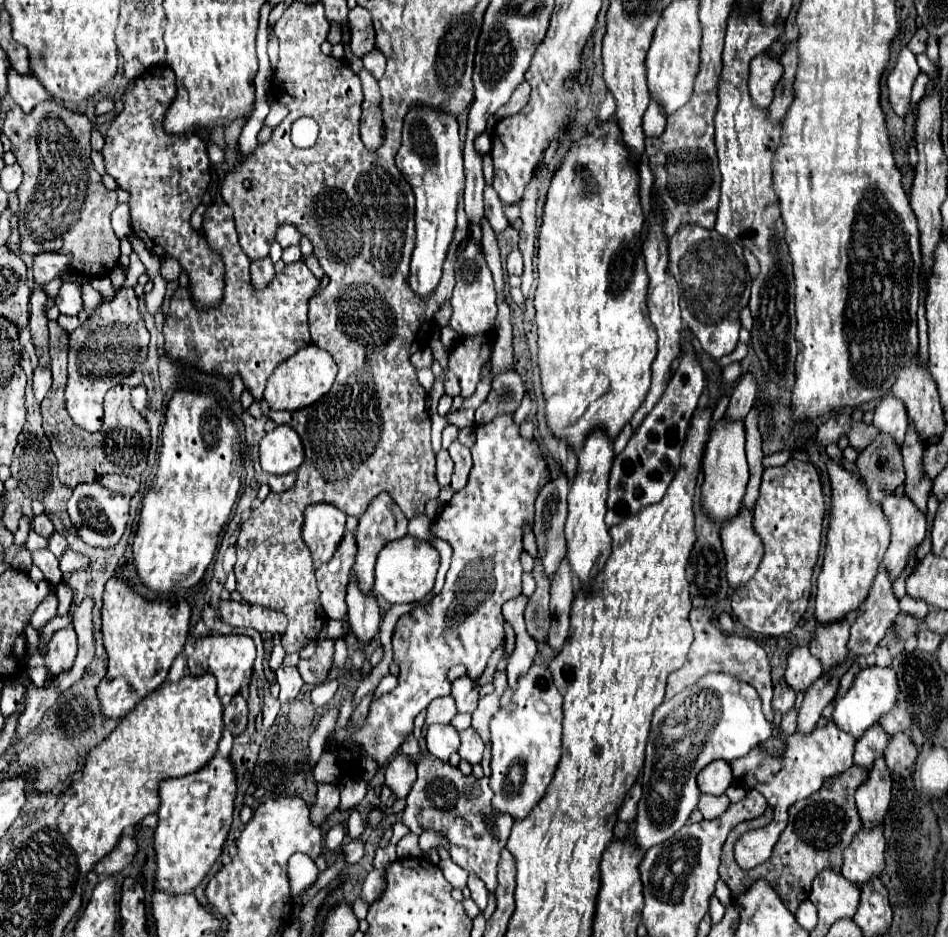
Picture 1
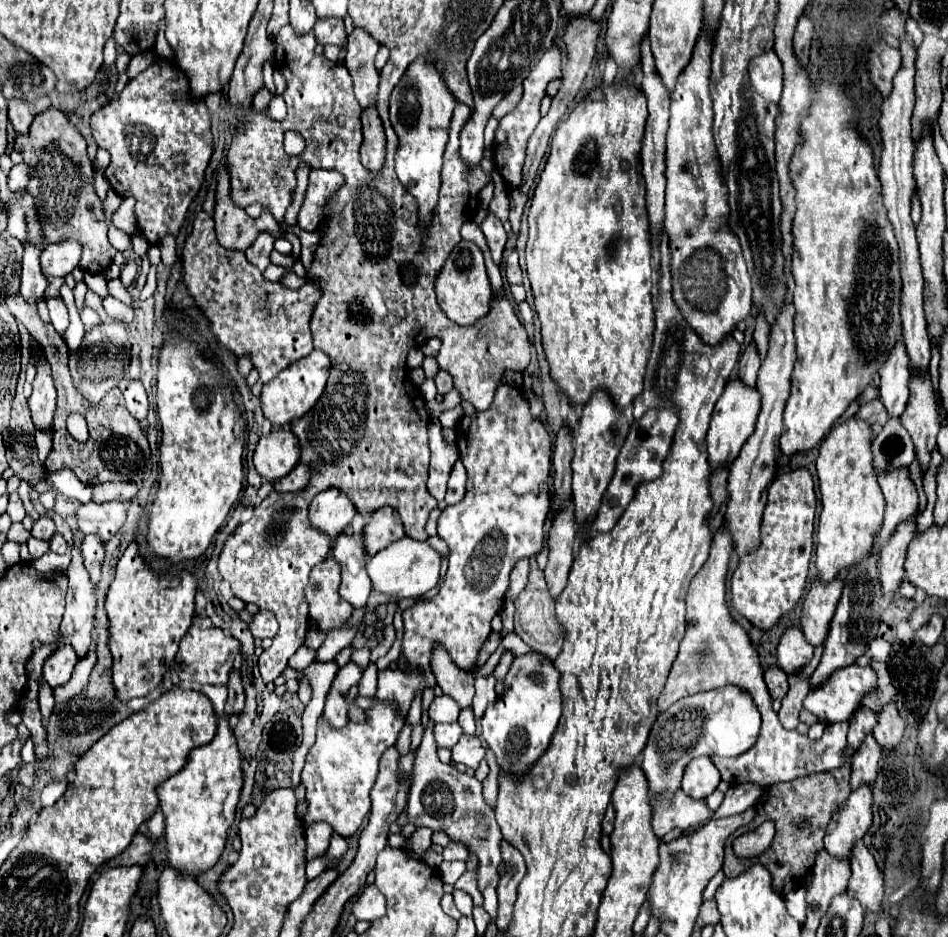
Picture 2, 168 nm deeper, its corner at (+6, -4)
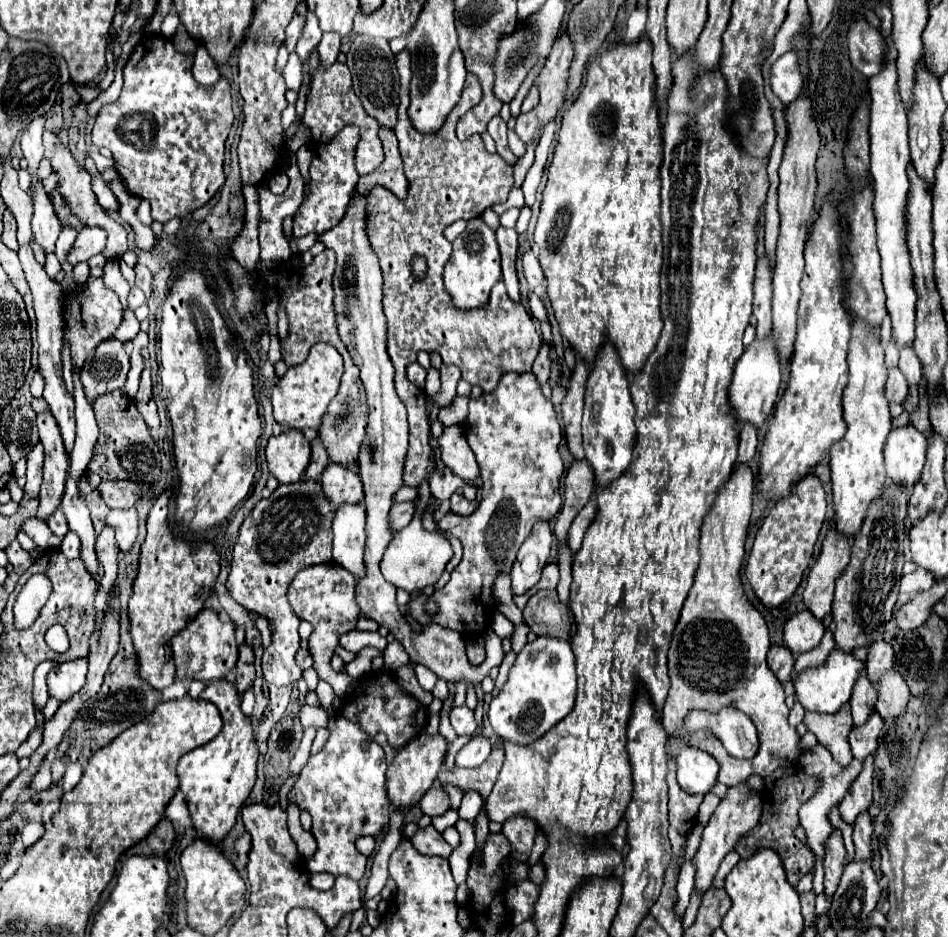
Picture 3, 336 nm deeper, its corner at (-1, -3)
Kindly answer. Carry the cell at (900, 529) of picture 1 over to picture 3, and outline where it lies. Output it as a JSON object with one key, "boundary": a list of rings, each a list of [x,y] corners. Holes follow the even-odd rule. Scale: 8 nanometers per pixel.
{"boundary":[[[911,424],[893,426],[885,442],[885,470],[893,482],[917,484],[925,464],[927,438]]]}

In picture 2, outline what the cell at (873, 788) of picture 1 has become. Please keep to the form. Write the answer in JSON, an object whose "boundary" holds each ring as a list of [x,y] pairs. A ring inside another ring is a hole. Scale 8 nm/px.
{"boundary":[[[872,735],[866,737],[862,749],[858,753],[854,753],[854,757],[852,757],[852,779],[850,779],[852,791],[856,791],[862,785],[876,783],[880,755],[882,755],[882,749],[874,741],[874,737]]]}

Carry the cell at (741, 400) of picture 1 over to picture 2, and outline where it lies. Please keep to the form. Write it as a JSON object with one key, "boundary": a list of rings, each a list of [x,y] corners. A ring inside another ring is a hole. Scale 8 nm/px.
{"boundary":[[[748,345],[738,361],[738,379],[746,385],[746,387],[754,387],[756,385],[756,375],[758,375],[758,369],[760,369],[760,357],[758,357],[758,351],[752,345]]]}

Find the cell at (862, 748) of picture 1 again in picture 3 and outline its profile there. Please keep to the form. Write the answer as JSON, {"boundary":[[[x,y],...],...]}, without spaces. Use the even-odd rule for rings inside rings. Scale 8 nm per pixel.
{"boundary":[[[861,672],[859,678],[857,678],[857,684],[853,686],[853,694],[851,694],[851,700],[849,700],[855,726],[865,724],[865,720],[869,718],[869,712],[875,710],[875,702],[877,702],[877,690],[869,682],[867,674]]]}

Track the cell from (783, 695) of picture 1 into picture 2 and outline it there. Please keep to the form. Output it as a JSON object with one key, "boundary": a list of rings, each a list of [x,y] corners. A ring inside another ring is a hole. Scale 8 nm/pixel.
{"boundary":[[[768,669],[764,673],[764,679],[766,679],[766,685],[768,685],[768,691],[772,695],[772,699],[784,699],[786,693],[788,693],[788,677],[778,669]]]}

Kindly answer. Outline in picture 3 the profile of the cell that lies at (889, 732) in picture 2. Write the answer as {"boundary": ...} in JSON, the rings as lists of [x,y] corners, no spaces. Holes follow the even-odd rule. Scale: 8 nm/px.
{"boundary":[[[887,670],[879,680],[877,696],[879,698],[875,710],[881,714],[883,720],[895,720],[899,714],[903,714],[907,706],[909,688],[897,670]]]}

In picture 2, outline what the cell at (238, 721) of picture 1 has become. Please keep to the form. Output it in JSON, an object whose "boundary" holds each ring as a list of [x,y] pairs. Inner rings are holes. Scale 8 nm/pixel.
{"boundary":[[[236,671],[230,673],[230,681],[228,681],[228,699],[226,699],[226,707],[224,713],[230,715],[238,715],[244,709],[244,689],[242,689],[242,681],[240,675]]]}

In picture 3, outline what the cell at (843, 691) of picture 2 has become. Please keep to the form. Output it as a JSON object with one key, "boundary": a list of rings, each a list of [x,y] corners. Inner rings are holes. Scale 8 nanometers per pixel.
{"boundary":[[[835,648],[835,652],[829,652],[827,660],[819,664],[817,668],[805,668],[801,674],[793,676],[793,686],[795,686],[795,698],[801,702],[805,710],[811,712],[827,712],[833,714],[837,712],[843,704],[849,702],[851,688],[857,682],[859,672],[865,668],[863,662],[853,658],[849,652],[843,652]]]}

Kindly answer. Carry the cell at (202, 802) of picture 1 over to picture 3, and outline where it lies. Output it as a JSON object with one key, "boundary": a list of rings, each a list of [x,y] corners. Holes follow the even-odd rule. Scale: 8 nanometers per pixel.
{"boundary":[[[217,680],[209,682],[199,698],[213,702],[223,718],[223,728],[219,736],[215,736],[205,746],[199,746],[185,756],[181,756],[177,766],[177,776],[181,782],[181,790],[187,798],[193,828],[199,836],[207,836],[213,842],[225,838],[225,834],[235,826],[235,818],[243,802],[247,800],[253,784],[255,784],[255,768],[257,768],[257,742],[253,738],[251,718],[241,712],[241,696],[233,682]]]}

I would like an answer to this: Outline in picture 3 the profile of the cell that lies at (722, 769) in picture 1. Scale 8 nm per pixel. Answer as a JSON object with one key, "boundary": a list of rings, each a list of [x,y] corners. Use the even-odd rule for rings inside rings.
{"boundary":[[[685,746],[677,756],[677,782],[689,794],[707,794],[717,782],[719,764],[707,752]]]}

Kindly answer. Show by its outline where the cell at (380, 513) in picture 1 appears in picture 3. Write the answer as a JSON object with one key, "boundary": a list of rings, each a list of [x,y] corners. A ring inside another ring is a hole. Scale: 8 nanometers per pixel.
{"boundary":[[[397,502],[391,506],[391,526],[395,530],[405,528],[415,514],[415,502]]]}

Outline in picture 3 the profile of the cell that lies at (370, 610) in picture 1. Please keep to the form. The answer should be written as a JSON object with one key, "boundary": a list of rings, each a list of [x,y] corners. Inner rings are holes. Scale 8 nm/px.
{"boundary":[[[341,504],[333,516],[333,560],[355,578],[365,574],[365,506]]]}

